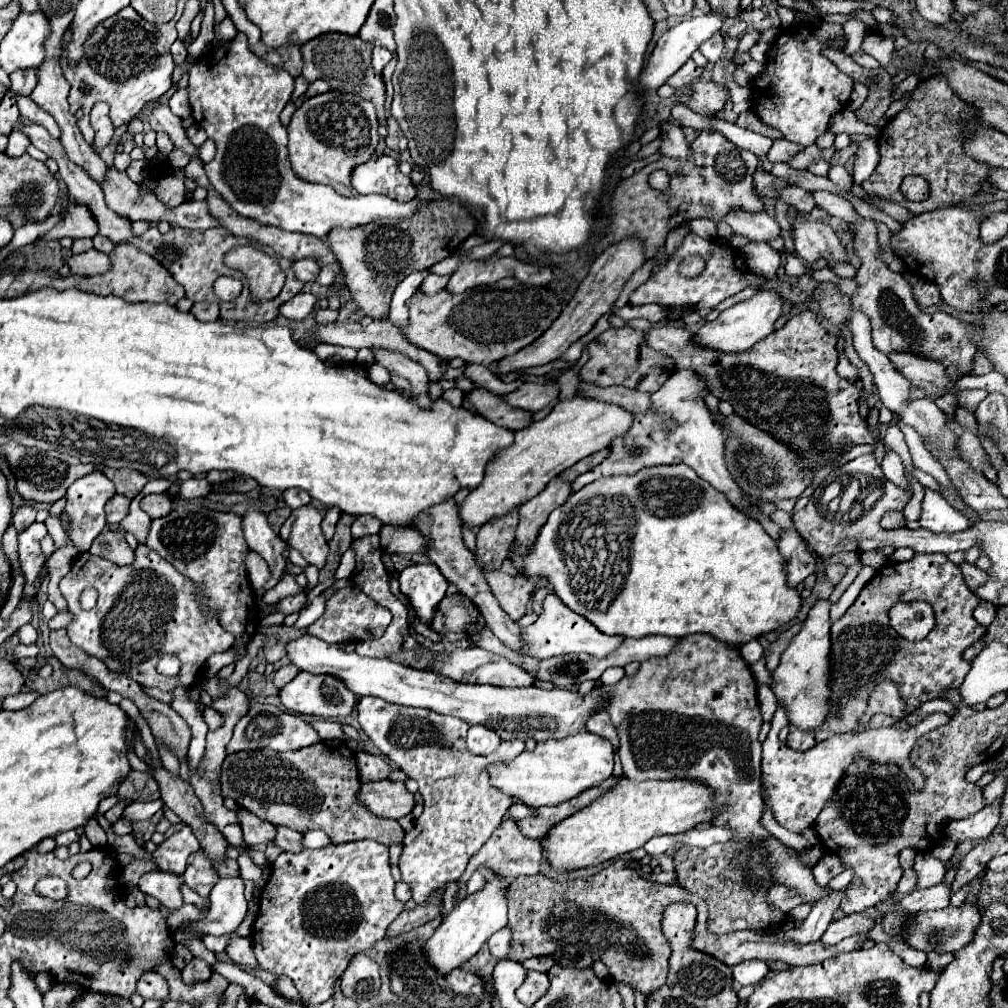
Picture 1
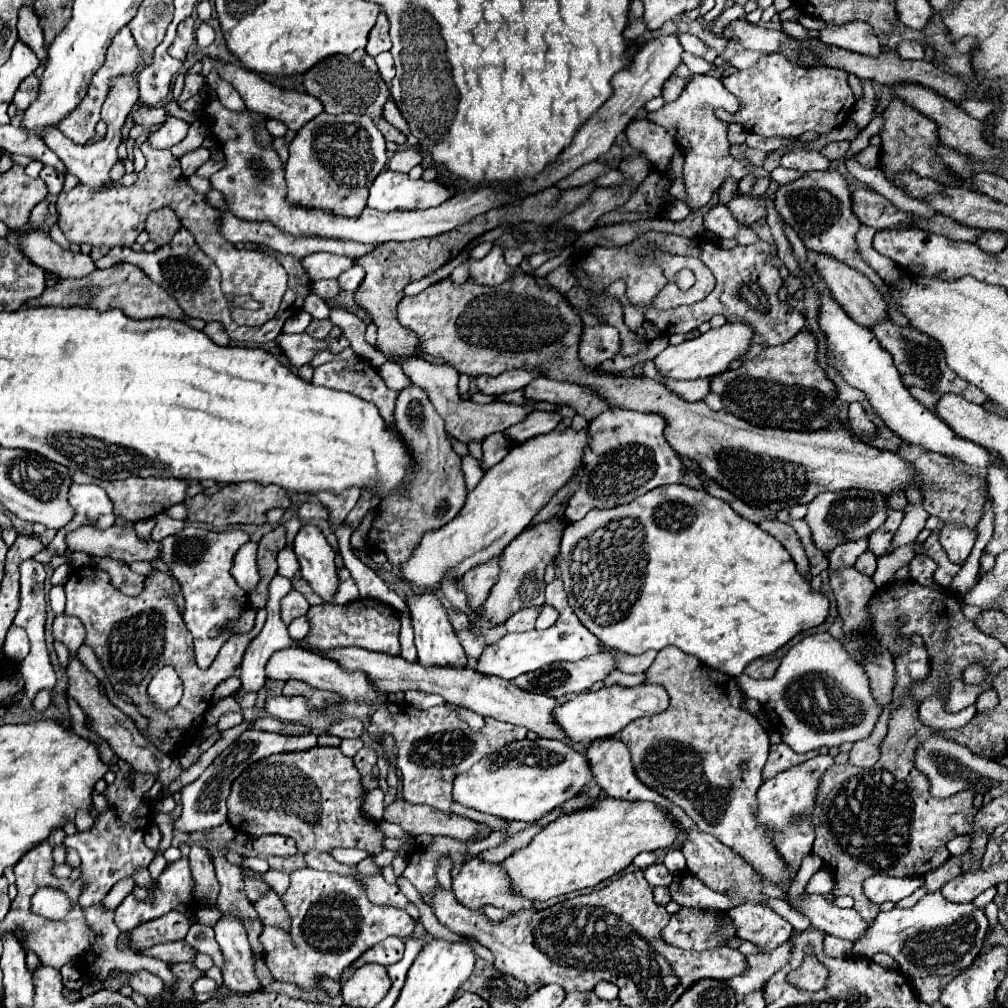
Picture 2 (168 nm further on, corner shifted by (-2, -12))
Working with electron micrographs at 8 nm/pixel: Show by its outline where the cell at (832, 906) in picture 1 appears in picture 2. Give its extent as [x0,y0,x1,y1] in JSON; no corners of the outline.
[725,943,791,995]

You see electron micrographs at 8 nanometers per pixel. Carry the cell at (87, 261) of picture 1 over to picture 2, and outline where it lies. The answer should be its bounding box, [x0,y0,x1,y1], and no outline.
[19,229,95,279]

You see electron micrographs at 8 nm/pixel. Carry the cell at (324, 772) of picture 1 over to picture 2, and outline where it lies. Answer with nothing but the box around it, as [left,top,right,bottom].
[227,747,383,855]

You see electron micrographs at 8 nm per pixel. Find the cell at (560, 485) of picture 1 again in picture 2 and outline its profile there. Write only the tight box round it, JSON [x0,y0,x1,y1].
[469,519,567,635]

